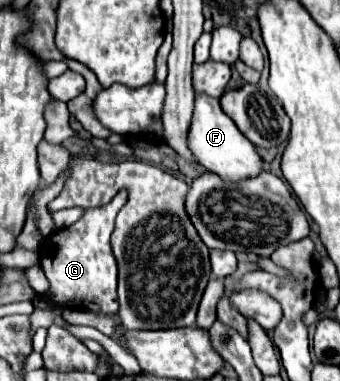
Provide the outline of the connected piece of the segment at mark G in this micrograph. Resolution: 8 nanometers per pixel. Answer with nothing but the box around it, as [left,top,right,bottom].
[42,190,126,314]

